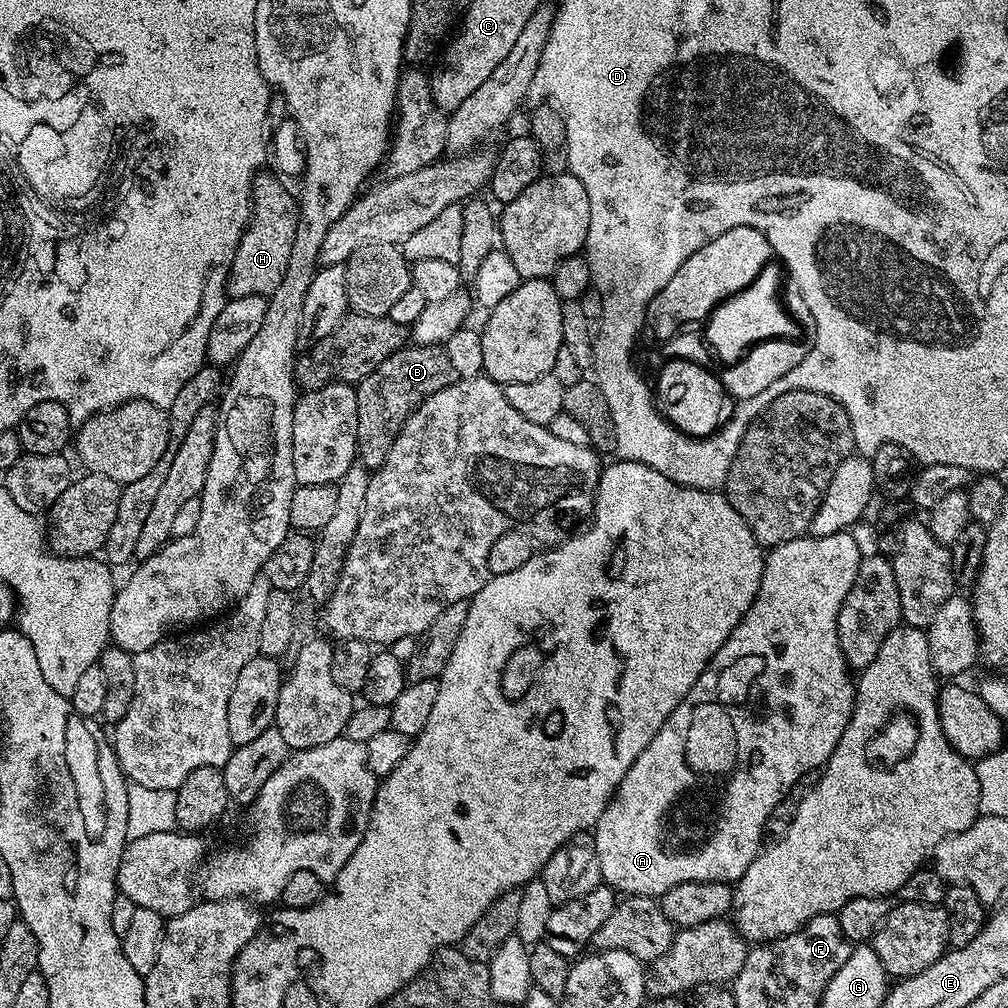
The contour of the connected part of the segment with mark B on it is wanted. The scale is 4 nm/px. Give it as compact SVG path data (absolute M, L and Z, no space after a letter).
M415 344L398 349L386 362L382 362L366 378L355 385L358 398L358 434L356 455L359 463L375 470L386 462L390 446L398 438L402 426L412 411L430 394L438 394L457 380L456 371L448 357L447 347L439 344Z

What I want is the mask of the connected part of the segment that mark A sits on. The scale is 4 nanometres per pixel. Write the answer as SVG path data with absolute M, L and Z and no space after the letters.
M851 531L831 534L829 537L814 537L804 535L794 541L782 542L773 547L764 557L764 569L762 570L762 582L758 586L758 594L746 610L742 622L734 626L730 638L714 654L714 658L702 670L698 682L690 686L690 694L682 698L682 702L666 718L662 730L654 734L650 746L634 758L634 766L626 770L626 778L616 787L616 793L608 801L602 818L595 826L594 847L601 866L601 878L603 883L613 888L618 894L624 896L651 896L659 898L666 890L678 886L682 882L722 882L732 884L740 880L742 874L754 862L754 858L762 851L762 842L765 839L763 826L771 818L771 812L790 789L799 783L803 776L815 773L823 769L828 760L834 754L838 746L838 738L846 730L850 722L852 712L856 708L856 685L853 673L850 671L838 642L838 610L850 594L854 586L854 578L858 574L858 566L861 562L858 542L854 542Z

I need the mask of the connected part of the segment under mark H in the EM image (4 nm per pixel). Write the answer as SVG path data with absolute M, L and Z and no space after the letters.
M261 171L252 183L252 218L238 242L238 250L228 272L229 297L271 296L274 290L278 290L286 274L286 266L290 266L290 250L294 247L294 234L298 234L300 206L294 192L292 196L291 190L283 184L285 181L269 172Z

